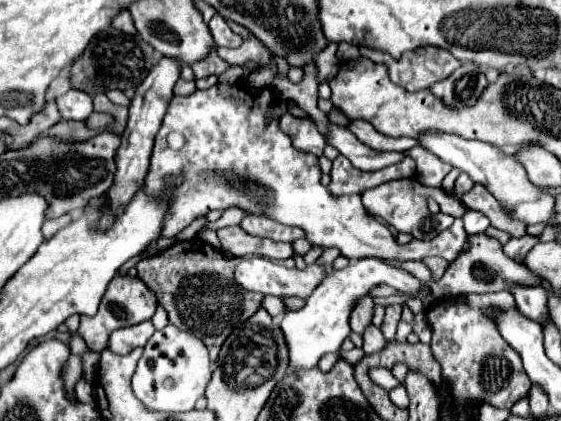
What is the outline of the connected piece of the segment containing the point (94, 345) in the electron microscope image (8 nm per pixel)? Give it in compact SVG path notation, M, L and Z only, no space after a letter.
M126 275L126 277L114 277L108 285L108 291L104 293L104 299L100 303L100 309L94 317L90 319L80 319L80 327L78 327L78 335L86 341L88 349L92 351L102 351L106 347L106 339L110 337L110 331L118 329L118 327L132 327L138 325L142 321L152 319L156 311L156 295L154 291L150 291L146 287L146 283L138 277Z

